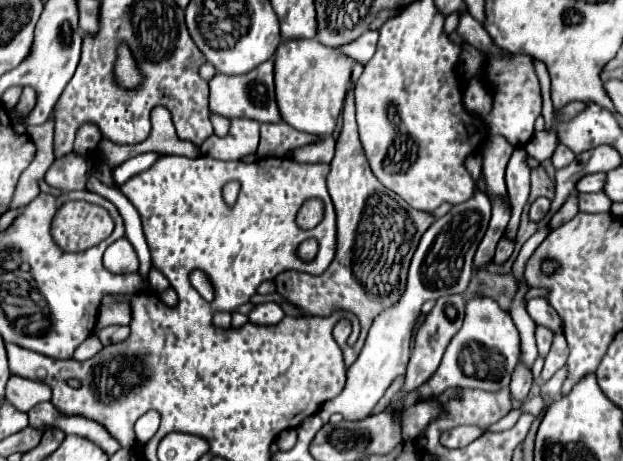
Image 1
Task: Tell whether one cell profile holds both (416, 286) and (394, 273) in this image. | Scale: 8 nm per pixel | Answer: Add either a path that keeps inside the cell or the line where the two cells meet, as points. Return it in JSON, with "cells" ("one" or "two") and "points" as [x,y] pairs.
{"cells":"two","points":[[372,324],[373,320],[385,308],[392,307],[393,304],[400,300],[401,294],[405,291],[409,264],[419,245],[420,239],[428,230]]}

